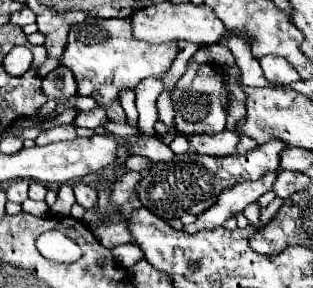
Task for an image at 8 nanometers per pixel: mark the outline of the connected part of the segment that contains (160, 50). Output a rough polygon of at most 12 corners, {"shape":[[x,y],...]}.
{"shape":[[129,18],[73,26],[61,60],[107,117],[179,52],[133,38]]}

